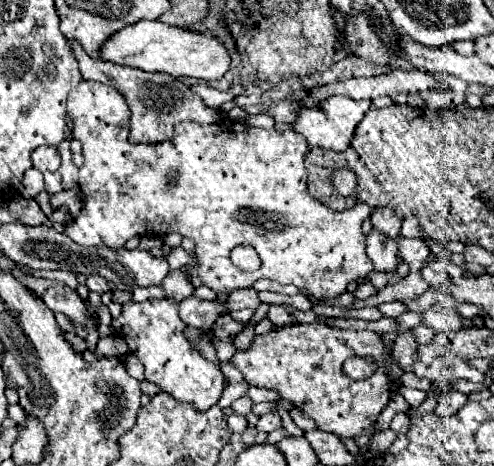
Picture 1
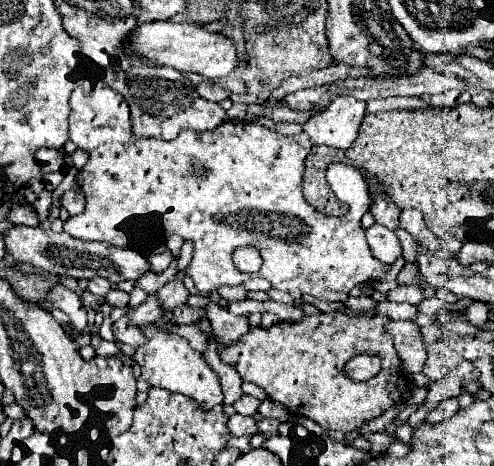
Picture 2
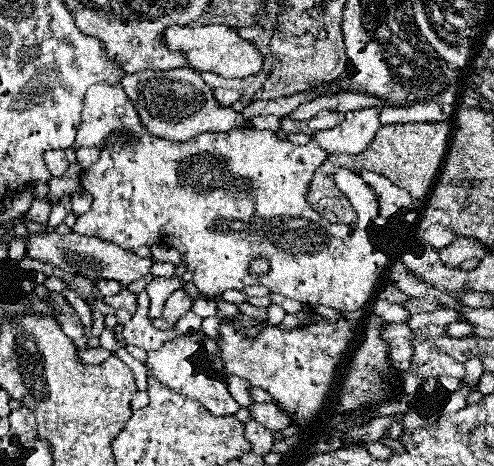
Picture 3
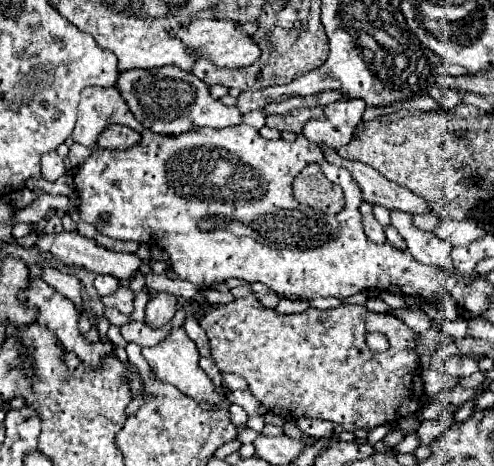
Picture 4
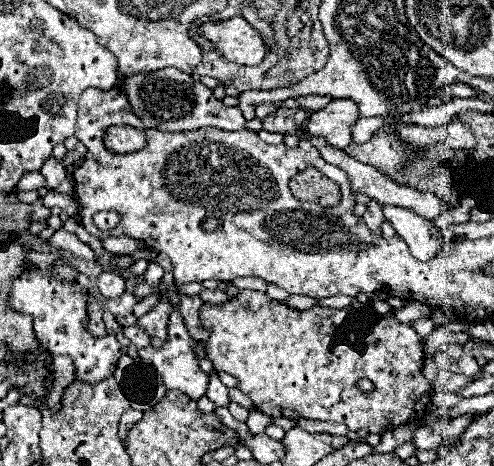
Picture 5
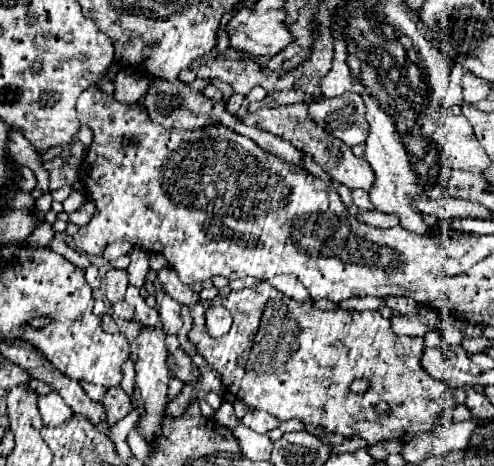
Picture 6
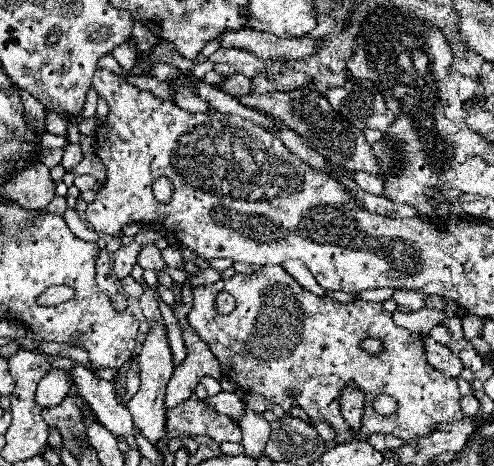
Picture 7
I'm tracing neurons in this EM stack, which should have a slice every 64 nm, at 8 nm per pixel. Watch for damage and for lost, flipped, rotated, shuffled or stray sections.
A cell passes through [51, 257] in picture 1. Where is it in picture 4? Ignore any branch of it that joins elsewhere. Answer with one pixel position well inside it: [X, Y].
[76, 250]

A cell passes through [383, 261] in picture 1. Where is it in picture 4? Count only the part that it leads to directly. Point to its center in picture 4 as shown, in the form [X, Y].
[374, 229]

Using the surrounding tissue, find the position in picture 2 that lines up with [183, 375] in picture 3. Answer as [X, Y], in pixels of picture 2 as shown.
[176, 371]

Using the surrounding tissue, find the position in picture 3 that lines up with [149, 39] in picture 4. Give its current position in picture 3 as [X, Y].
[160, 42]

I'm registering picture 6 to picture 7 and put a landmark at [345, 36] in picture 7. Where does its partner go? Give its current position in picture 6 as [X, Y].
[328, 48]

